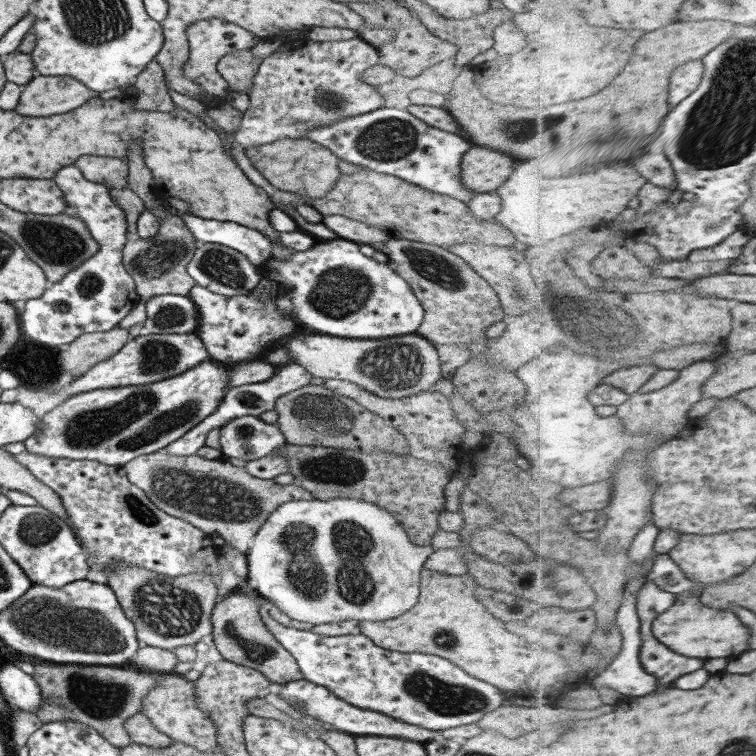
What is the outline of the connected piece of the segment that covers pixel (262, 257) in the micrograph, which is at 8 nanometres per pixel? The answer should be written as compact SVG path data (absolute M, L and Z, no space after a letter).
M189 213L179 217L183 220L183 226L189 230L190 236L199 244L220 245L243 254L243 257L255 266L260 277L265 279L262 276L262 270L272 254L267 252L266 237L260 234L259 230L235 224L235 222L207 220Z

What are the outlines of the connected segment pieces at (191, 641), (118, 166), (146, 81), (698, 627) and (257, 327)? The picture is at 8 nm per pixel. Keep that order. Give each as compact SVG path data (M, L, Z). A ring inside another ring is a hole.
M113 562L113 570L107 572L105 576L105 584L114 592L123 614L133 623L138 642L171 651L177 646L194 645L202 636L212 632L210 618L215 604L216 590L209 576L193 572L193 574L169 578L163 574L156 574L151 570L145 570L133 564L121 564L121 562L117 566Z
M83 155L75 159L74 165L89 182L103 183L110 189L128 186L125 159Z
M153 59L137 74L133 87L137 89L137 97L133 104L135 110L171 112L176 108L165 87L162 68Z
M693 593L677 594L675 605L654 622L654 634L675 652L691 658L727 658L730 660L749 648L751 630L728 607L706 606L701 596Z
M192 286L188 298L198 311L196 333L203 342L209 358L225 364L259 360L263 349L273 342L282 342L299 333L306 332L288 316L280 314L274 302L263 302L248 294L221 297L203 286Z

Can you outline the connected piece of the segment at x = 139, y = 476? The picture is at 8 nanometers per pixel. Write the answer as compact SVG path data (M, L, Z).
M165 450L137 456L122 466L125 478L146 494L159 510L198 528L205 535L217 533L226 544L244 553L255 531L279 503L311 499L311 492L295 485L275 484L247 474L226 459L203 459L195 454L171 455Z

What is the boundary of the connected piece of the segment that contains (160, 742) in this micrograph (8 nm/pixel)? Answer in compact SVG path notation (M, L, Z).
M142 713L128 717L124 730L130 738L130 743L153 748L166 748L172 744L172 738L156 730L149 719Z

